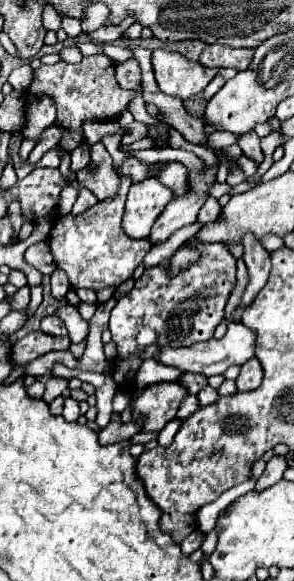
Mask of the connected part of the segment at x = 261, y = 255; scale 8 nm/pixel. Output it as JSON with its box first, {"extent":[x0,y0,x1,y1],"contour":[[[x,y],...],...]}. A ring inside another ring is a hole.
{"extent":[235,234,271,322],"contour":[[[243,234],[241,238],[241,246],[243,246],[243,260],[247,264],[247,272],[249,272],[249,282],[245,286],[245,292],[241,296],[241,304],[235,310],[235,322],[241,320],[243,310],[253,302],[253,298],[257,296],[257,292],[263,288],[263,284],[267,282],[269,270],[271,270],[271,258],[269,252],[259,244],[259,240],[255,240],[253,234]]]}

